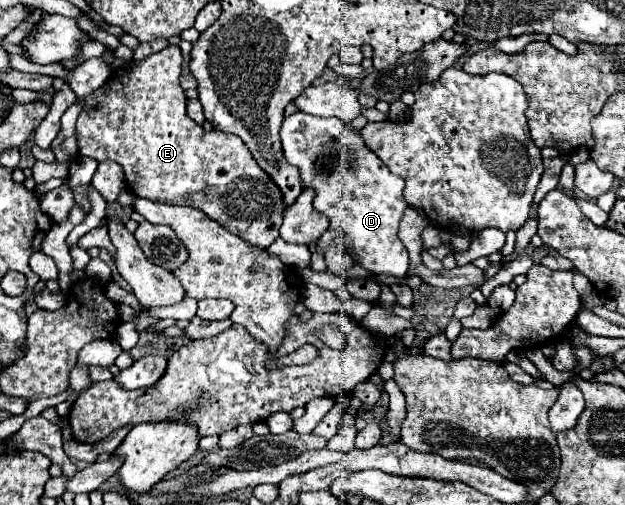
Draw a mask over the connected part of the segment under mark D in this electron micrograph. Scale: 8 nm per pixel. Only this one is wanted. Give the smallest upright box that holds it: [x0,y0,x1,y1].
[281,111,409,277]

